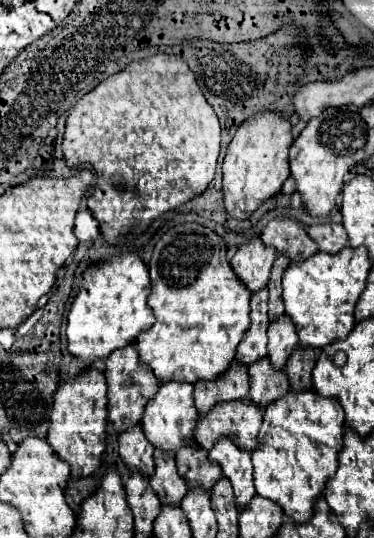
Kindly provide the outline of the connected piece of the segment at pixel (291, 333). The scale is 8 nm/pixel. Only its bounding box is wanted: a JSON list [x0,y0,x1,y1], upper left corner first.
[268,314,296,368]

